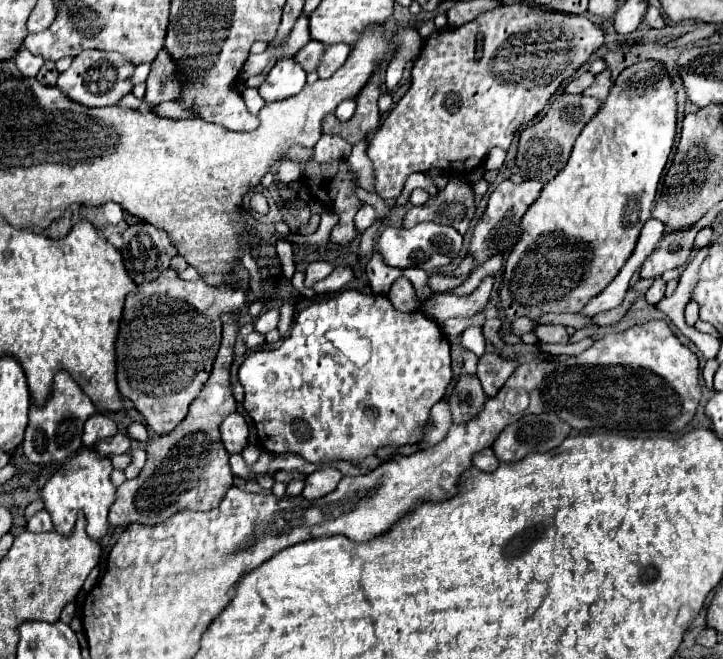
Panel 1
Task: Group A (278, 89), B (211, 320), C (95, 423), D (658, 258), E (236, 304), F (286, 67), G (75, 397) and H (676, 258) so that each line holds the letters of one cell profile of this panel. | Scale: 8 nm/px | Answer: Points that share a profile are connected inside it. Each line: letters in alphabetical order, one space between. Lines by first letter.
A F
B E
C
D H
G

